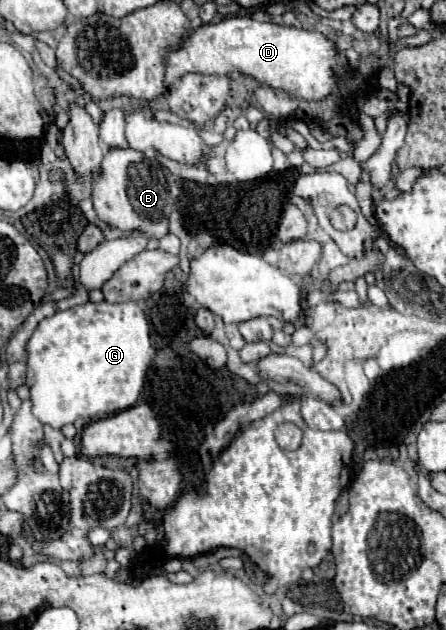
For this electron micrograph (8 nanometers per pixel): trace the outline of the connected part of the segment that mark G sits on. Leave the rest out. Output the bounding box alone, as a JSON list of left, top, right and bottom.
[26,302,156,430]

